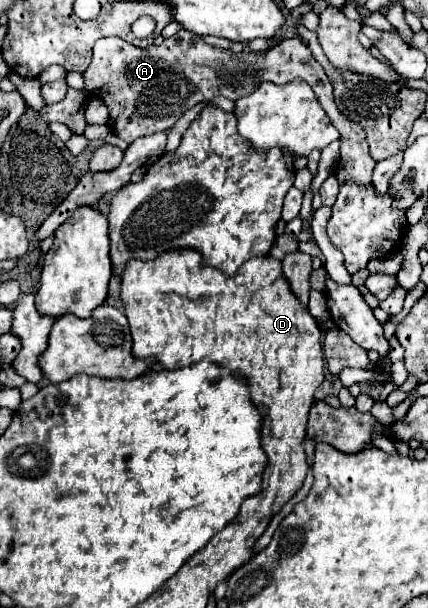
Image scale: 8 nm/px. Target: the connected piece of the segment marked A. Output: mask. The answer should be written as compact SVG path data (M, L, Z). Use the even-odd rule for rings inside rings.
M179 30L161 46L149 48L135 48L133 44L121 38L101 38L93 48L93 60L85 72L85 88L67 88L67 94L61 102L45 106L39 114L45 122L61 122L67 124L75 134L81 134L85 130L87 100L101 98L109 108L109 124L113 132L121 134L121 138L127 144L131 144L141 136L169 130L183 112L187 112L203 100L213 100L217 96L237 100L253 92L263 80L287 84L295 78L305 80L313 88L321 108L329 114L333 126L341 134L341 158L335 172L339 184L343 186L345 182L357 182L359 186L373 186L371 176L375 160L369 156L365 132L361 126L341 116L333 102L333 86L325 70L313 58L307 44L299 38L287 38L279 46L265 52L243 50L241 54L213 48L205 44L201 38L197 38L197 34L189 34L189 30Z

